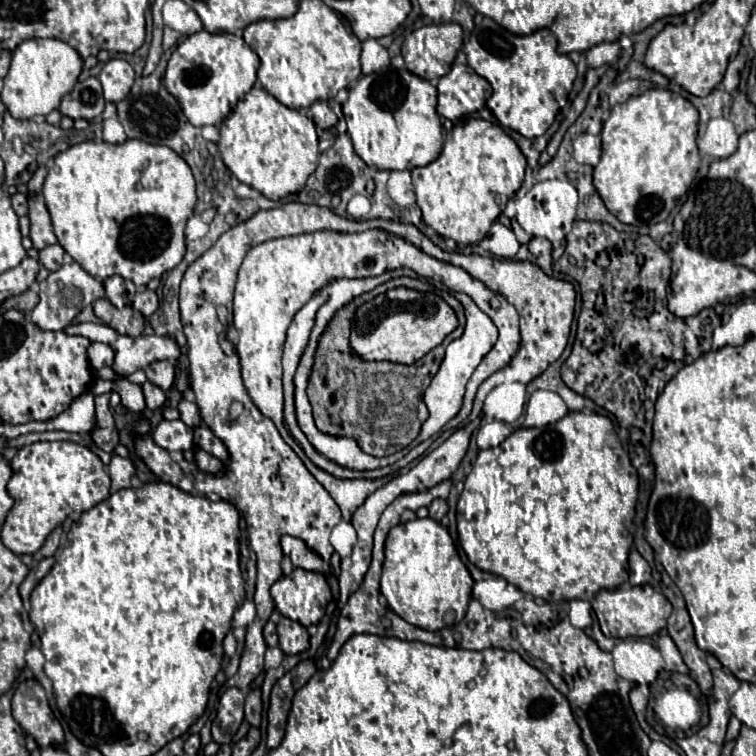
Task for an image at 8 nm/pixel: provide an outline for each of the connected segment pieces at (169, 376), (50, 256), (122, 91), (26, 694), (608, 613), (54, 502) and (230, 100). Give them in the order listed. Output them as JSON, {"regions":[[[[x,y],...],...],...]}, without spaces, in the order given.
{"regions":[[[[161,360],[161,362],[149,364],[145,368],[145,374],[147,374],[147,380],[153,382],[155,386],[159,386],[161,390],[169,390],[173,384],[173,378],[175,378],[175,368],[171,362]]],[[[55,244],[55,246],[47,246],[47,248],[39,250],[39,262],[51,272],[55,268],[61,268],[61,264],[63,264],[63,248],[59,244]]],[[[113,58],[103,66],[99,80],[103,84],[105,100],[121,102],[127,96],[127,92],[131,90],[131,84],[135,80],[135,72],[127,60]]],[[[35,678],[17,686],[13,696],[13,716],[39,746],[65,746],[63,726],[51,712],[47,694]]],[[[625,583],[619,587],[619,590],[603,590],[593,600],[593,610],[597,614],[599,626],[605,636],[645,638],[645,636],[653,636],[655,632],[665,628],[667,618],[671,614],[671,604],[663,594],[655,592],[649,584],[631,586],[629,583]]],[[[35,442],[17,450],[11,460],[9,496],[15,500],[3,524],[1,540],[15,554],[35,554],[45,538],[71,514],[107,500],[111,478],[101,458],[73,442]]],[[[201,30],[187,36],[169,58],[163,84],[171,96],[181,104],[183,114],[193,126],[221,124],[237,106],[237,102],[251,90],[257,80],[259,56],[235,34],[211,34]]]]}

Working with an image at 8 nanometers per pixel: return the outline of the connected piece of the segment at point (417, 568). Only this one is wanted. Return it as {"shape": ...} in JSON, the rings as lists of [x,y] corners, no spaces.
{"shape":[[[417,518],[389,530],[385,540],[385,564],[381,592],[395,614],[423,630],[441,630],[463,620],[471,600],[473,578],[461,562],[457,548],[439,522]]]}

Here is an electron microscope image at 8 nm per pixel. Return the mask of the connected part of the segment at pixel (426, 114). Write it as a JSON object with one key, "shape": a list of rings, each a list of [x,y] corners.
{"shape":[[[389,68],[361,76],[343,104],[347,132],[361,160],[379,170],[413,170],[431,164],[443,146],[441,120],[435,110],[437,88],[407,68]]]}

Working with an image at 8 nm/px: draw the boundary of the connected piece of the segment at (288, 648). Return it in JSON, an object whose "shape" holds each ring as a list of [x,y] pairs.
{"shape":[[[281,618],[277,622],[277,636],[279,636],[279,648],[285,654],[299,654],[309,648],[309,634],[305,626],[289,618]]]}

